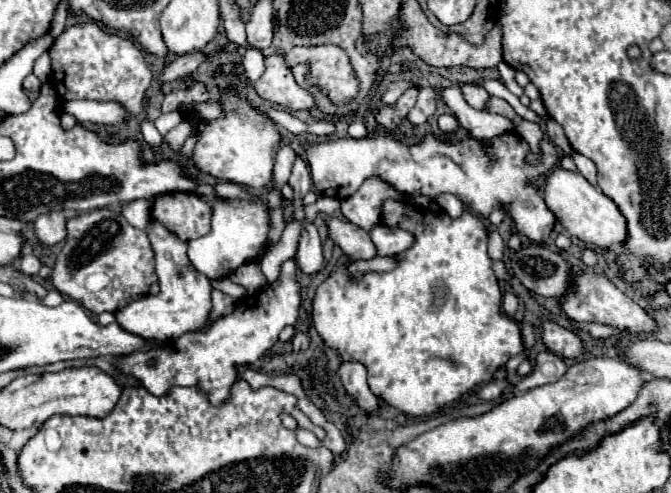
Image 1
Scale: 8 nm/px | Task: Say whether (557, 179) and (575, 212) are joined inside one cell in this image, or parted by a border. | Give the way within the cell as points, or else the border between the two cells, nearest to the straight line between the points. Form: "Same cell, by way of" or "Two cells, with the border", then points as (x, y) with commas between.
Same cell, by way of (570, 196)

